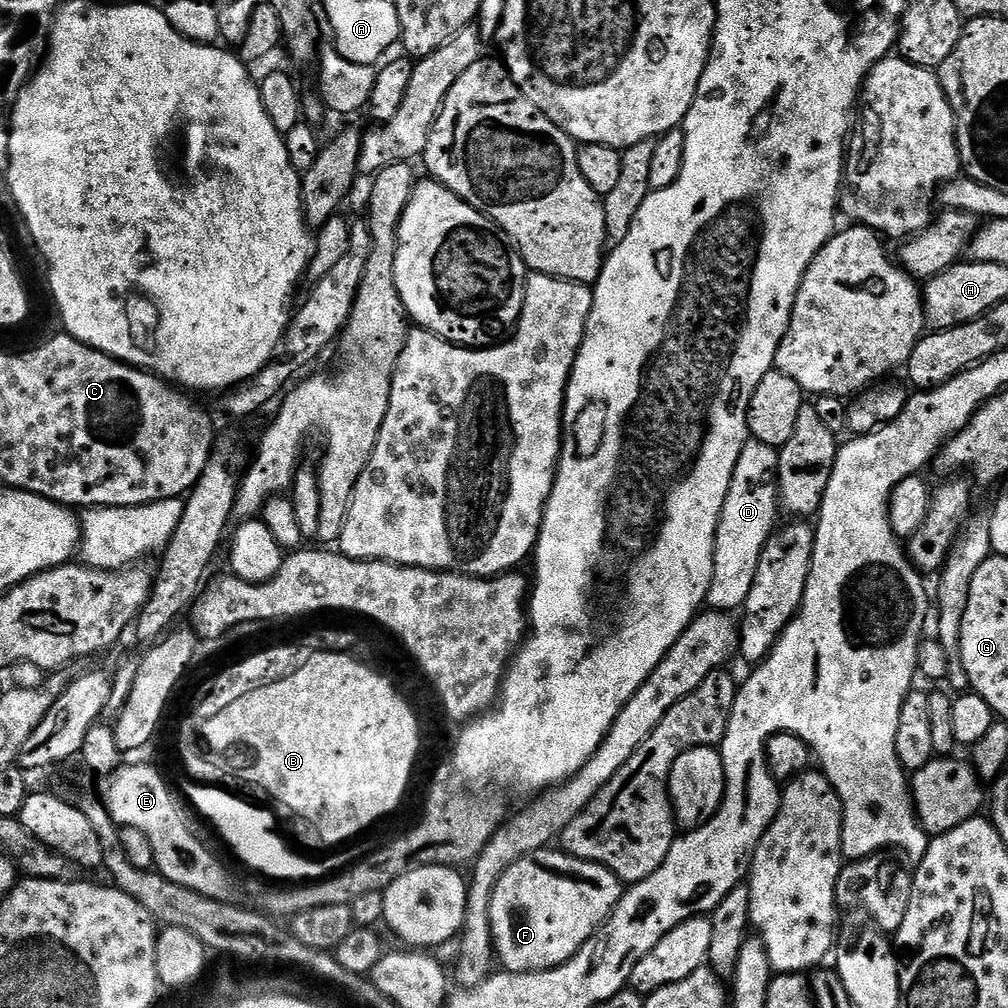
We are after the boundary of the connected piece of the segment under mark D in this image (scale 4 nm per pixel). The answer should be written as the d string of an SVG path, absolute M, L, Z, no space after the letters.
M749 439L747 446L742 450L738 466L734 468L734 478L730 482L730 490L726 494L726 502L722 506L722 514L718 522L714 546L714 578L706 601L709 609L727 613L731 613L732 608L743 609L746 598L750 594L750 586L754 586L754 574L758 574L758 558L778 524L776 512L778 513L780 502L779 474L779 451L757 440Z

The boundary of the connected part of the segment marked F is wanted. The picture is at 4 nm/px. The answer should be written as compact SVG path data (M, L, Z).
M541 850L514 862L490 902L495 955L509 972L544 972L571 960L612 915L626 888L603 864L579 860L563 850Z

